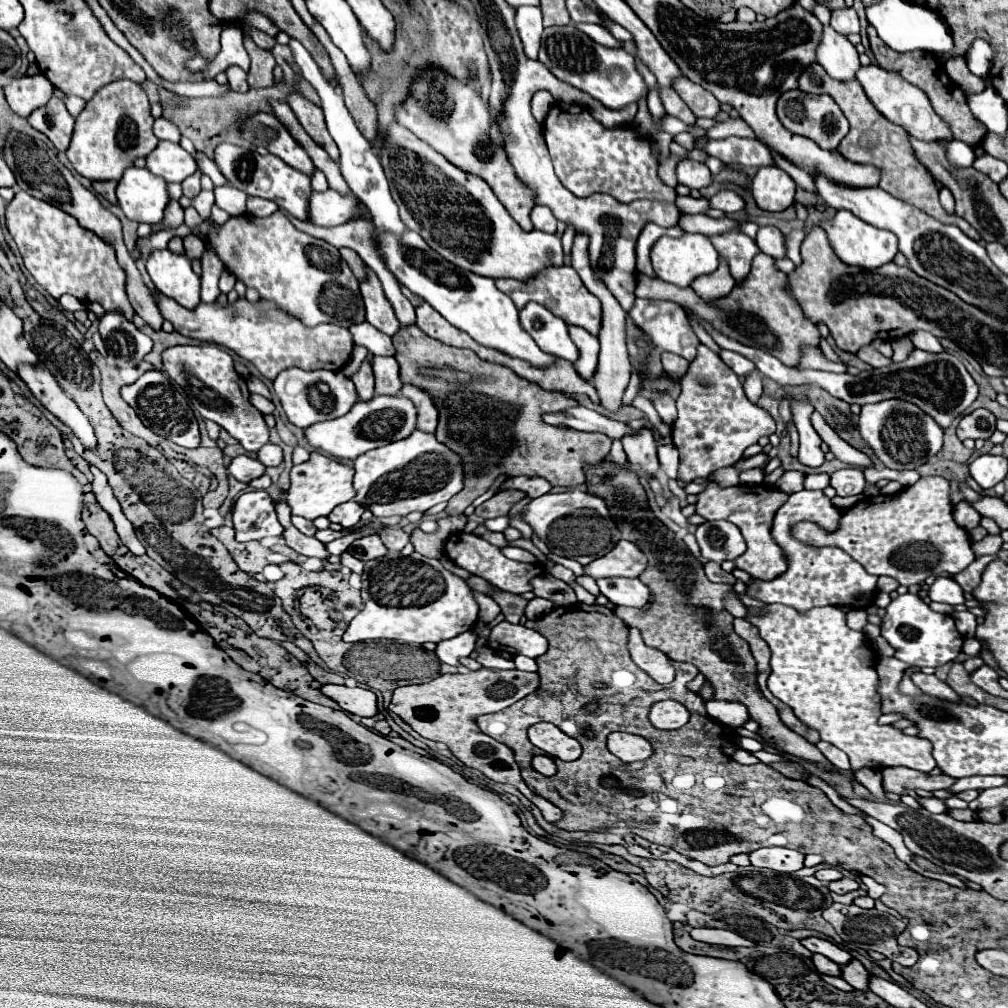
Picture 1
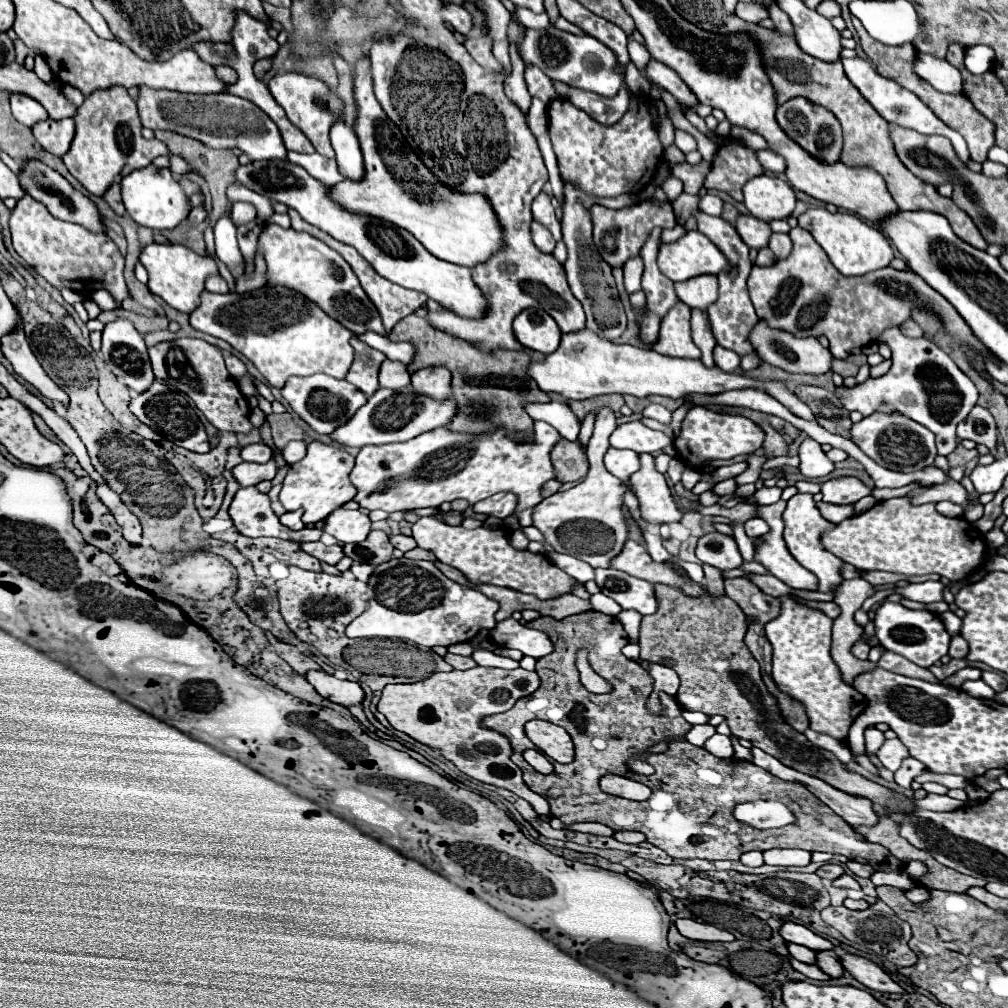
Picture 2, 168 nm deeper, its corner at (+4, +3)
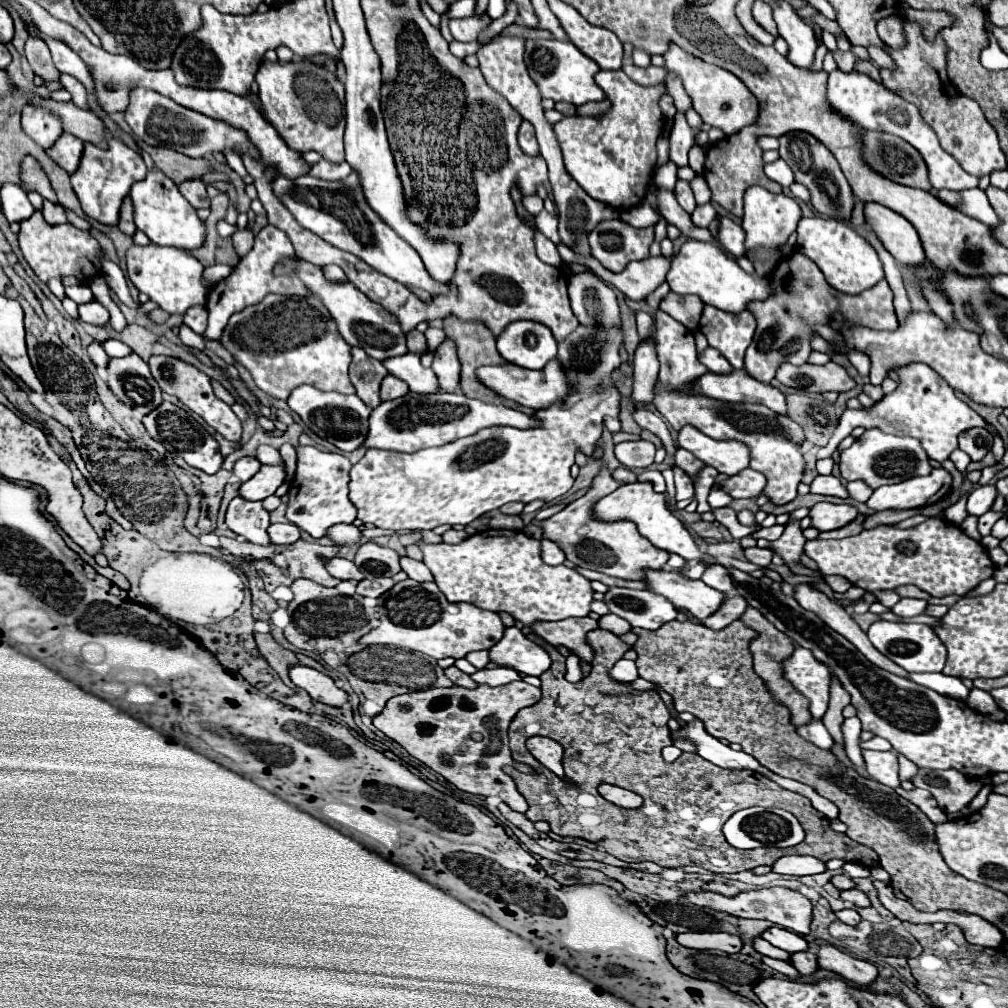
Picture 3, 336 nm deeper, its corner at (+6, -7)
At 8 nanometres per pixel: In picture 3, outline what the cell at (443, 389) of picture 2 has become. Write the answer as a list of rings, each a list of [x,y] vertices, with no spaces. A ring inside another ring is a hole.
[[[443,340],[441,346],[435,350],[431,368],[437,374],[439,390],[455,392],[459,388],[459,360],[455,352],[455,344],[451,340]]]

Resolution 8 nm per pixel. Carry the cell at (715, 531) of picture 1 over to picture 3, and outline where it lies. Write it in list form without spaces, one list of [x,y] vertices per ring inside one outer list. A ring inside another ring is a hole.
[[[711,564],[705,568],[701,580],[707,584],[707,586],[713,586],[715,590],[719,592],[725,592],[725,594],[733,594],[735,586],[733,586],[733,578],[729,574],[729,570],[721,564]]]

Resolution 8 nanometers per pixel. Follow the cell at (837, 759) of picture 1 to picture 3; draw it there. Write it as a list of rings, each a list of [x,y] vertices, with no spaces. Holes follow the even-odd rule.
[[[817,720],[817,722],[807,722],[805,726],[801,726],[799,730],[797,730],[797,734],[801,736],[801,738],[805,738],[805,740],[809,740],[809,742],[813,742],[817,748],[821,748],[821,750],[831,750],[833,748],[833,738],[831,738],[831,734],[827,732],[827,728],[823,726],[823,722],[821,720]]]

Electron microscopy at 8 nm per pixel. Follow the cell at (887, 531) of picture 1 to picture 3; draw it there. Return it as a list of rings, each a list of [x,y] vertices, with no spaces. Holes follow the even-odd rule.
[[[937,518],[907,530],[881,524],[843,540],[807,540],[805,552],[817,562],[823,576],[843,576],[865,592],[893,590],[901,584],[913,584],[931,596],[965,596],[971,588],[991,578],[995,572],[989,552],[977,540],[969,538],[957,524],[949,526],[947,520]]]

